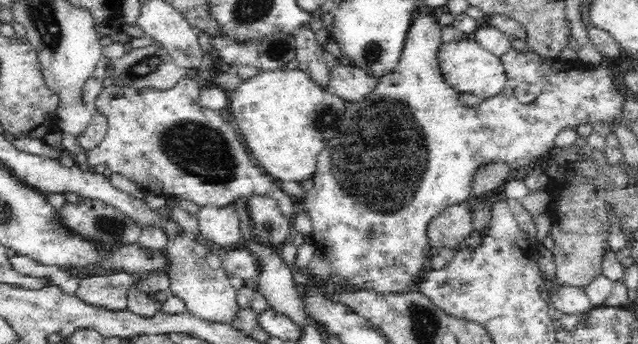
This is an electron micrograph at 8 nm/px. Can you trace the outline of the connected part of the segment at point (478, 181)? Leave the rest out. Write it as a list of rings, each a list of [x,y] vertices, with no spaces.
[[[496,159],[490,161],[476,170],[472,182],[472,199],[477,200],[487,193],[500,187],[510,177],[510,167],[507,161]]]

